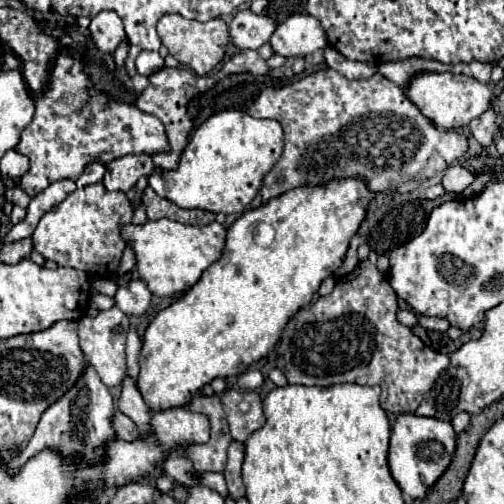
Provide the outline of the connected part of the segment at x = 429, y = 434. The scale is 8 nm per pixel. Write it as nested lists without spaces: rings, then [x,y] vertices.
[[[403,413],[397,417],[391,443],[389,443],[389,467],[391,475],[411,499],[425,499],[427,489],[435,485],[435,481],[445,473],[453,455],[455,455],[455,431],[449,421],[441,421],[435,417],[417,417],[411,413]]]

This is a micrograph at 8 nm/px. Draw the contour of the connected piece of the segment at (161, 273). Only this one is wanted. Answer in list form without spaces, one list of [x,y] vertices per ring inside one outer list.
[[[161,217],[155,221],[145,221],[143,225],[121,225],[121,237],[135,251],[141,279],[147,283],[149,291],[159,297],[179,295],[193,287],[201,273],[219,259],[225,247],[225,227],[217,221],[205,227],[193,227]]]

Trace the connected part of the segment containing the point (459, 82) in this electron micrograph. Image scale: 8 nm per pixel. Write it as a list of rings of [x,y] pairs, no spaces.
[[[499,65],[493,67],[493,77],[491,77],[493,85],[483,85],[473,77],[461,75],[461,73],[457,75],[457,73],[451,73],[451,71],[445,71],[445,73],[417,71],[411,77],[409,85],[405,87],[405,95],[437,127],[441,127],[441,129],[457,129],[457,127],[469,125],[471,119],[475,119],[475,117],[479,117],[481,113],[487,111],[489,101],[493,99],[493,87],[501,77],[503,77],[503,69]]]

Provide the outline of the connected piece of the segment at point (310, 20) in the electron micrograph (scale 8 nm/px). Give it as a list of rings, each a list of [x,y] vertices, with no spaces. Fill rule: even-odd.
[[[299,13],[277,25],[269,39],[269,45],[277,55],[305,57],[317,49],[327,47],[327,37],[319,19]]]

